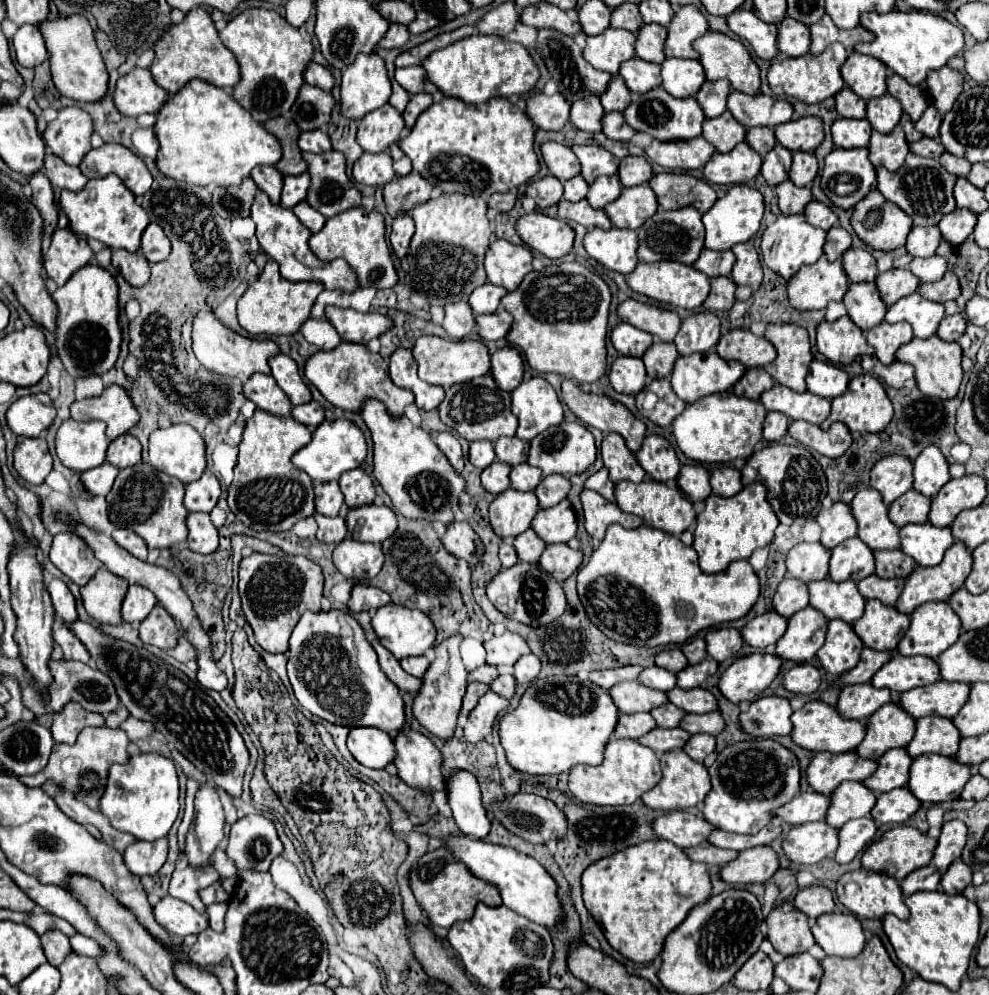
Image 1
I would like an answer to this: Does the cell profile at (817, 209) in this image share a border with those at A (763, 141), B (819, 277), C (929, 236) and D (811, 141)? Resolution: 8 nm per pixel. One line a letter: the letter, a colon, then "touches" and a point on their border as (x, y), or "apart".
A: apart
B: apart
C: apart
D: apart

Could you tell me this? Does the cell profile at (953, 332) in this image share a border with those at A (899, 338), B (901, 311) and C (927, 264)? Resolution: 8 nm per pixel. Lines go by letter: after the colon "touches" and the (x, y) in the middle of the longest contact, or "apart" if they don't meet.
A: apart
B: touches (938, 324)
C: apart

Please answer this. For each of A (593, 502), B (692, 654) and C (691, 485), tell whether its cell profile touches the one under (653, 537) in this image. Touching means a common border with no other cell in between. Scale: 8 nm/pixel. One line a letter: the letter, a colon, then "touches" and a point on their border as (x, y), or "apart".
A: touches (620, 525)
B: touches (692, 637)
C: apart

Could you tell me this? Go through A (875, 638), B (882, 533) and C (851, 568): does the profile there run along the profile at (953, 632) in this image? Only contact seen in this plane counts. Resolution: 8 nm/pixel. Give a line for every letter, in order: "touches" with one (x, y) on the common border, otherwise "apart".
A: touches (905, 631)
B: apart
C: apart

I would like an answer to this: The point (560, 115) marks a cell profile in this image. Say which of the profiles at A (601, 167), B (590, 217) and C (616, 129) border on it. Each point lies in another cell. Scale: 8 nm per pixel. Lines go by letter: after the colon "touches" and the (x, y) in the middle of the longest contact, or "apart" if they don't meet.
A: apart
B: apart
C: apart

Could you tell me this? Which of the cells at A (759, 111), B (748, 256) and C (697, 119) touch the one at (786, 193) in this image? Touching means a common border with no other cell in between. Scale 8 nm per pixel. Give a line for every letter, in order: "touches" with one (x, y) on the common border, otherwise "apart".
A: apart
B: apart
C: apart

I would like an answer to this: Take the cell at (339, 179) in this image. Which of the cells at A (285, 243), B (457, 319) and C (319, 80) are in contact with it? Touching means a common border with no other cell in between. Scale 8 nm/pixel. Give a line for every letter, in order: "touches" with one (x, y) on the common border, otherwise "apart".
A: apart
B: apart
C: apart

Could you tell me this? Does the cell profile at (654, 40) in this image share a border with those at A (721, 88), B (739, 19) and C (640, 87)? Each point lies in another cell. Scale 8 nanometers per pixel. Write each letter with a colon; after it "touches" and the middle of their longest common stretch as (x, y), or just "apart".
A: apart
B: apart
C: touches (648, 61)

